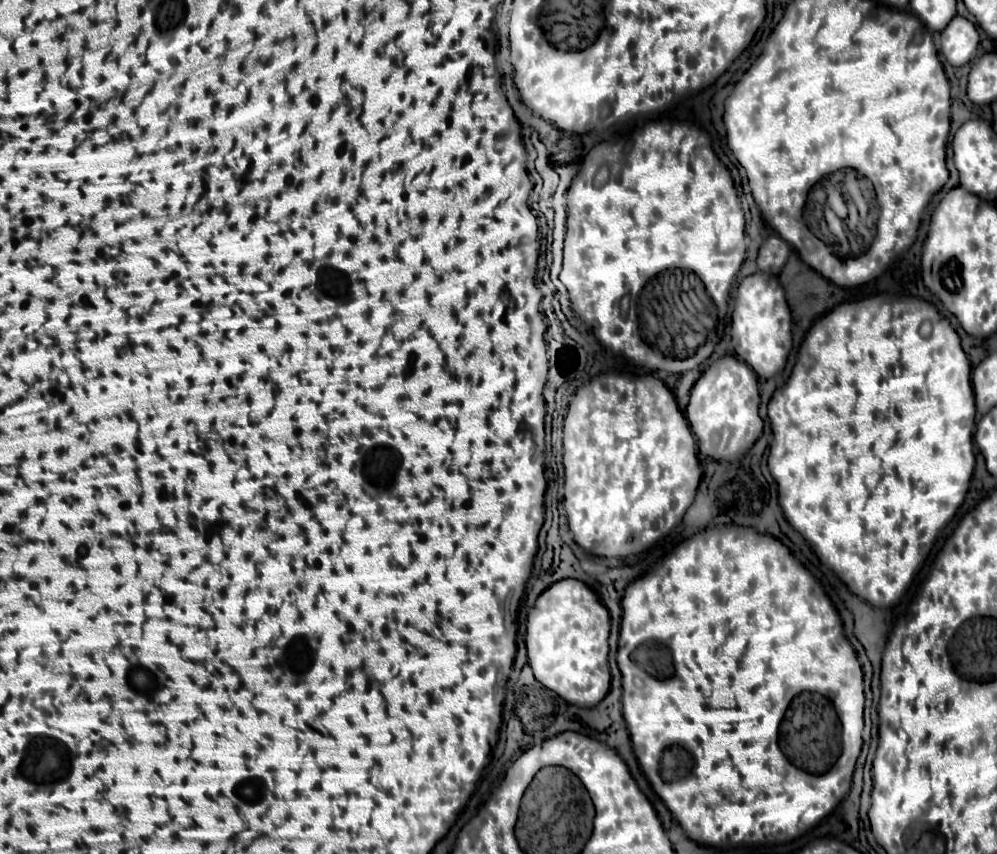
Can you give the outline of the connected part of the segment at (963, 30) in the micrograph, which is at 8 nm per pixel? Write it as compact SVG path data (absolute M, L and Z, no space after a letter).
M958 15L948 23L948 27L942 31L940 37L942 37L940 49L948 59L948 63L954 67L968 65L976 55L980 43L980 35L976 27L968 19Z

